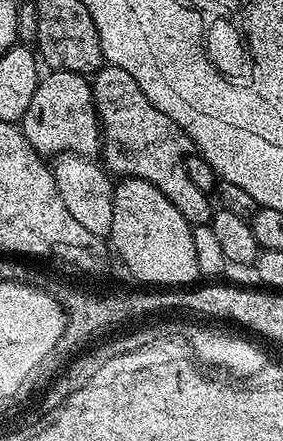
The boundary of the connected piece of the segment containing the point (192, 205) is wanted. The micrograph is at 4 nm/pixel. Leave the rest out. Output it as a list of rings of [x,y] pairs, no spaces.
[[[105,64],[91,80],[93,86],[93,105],[97,108],[97,119],[101,121],[101,147],[100,155],[105,155],[103,164],[110,173],[116,174],[121,178],[132,178],[135,180],[146,180],[151,182],[167,198],[171,198],[171,203],[175,205],[175,210],[187,218],[187,222],[194,226],[205,226],[213,219],[215,205],[212,204],[210,193],[199,190],[195,182],[191,180],[187,157],[181,153],[181,144],[177,144],[177,132],[169,128],[171,118],[163,114],[139,90],[139,82],[127,74],[127,70],[119,70],[119,66],[114,64]]]

